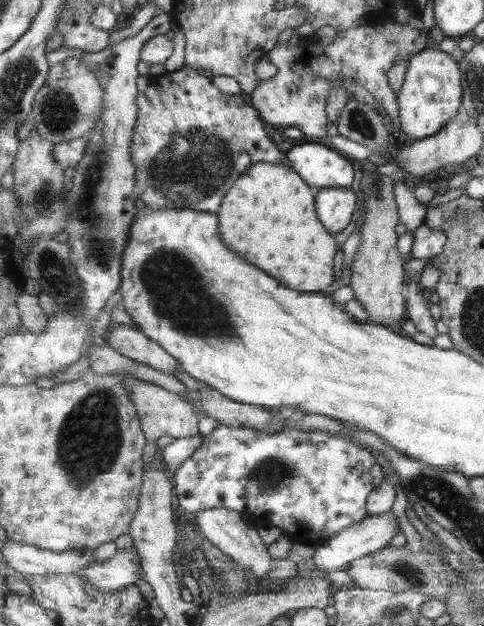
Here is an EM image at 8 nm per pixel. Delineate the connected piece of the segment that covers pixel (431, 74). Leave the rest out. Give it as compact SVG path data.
M438 48L427 49L411 59L408 76L400 92L401 128L414 140L430 138L448 126L464 109L465 88L462 68L452 54Z

